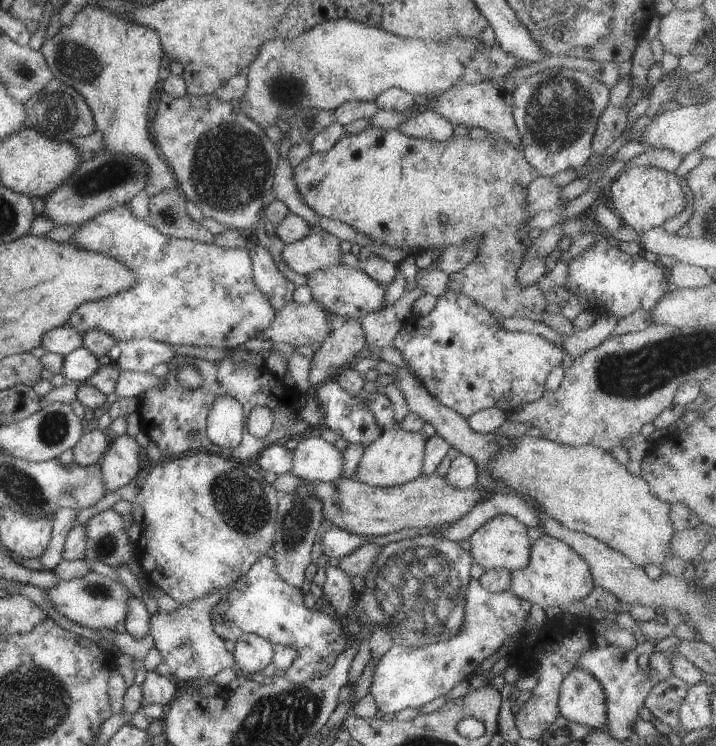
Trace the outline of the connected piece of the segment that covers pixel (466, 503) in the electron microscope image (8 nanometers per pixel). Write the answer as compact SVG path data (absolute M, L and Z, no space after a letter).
M436 473L420 475L406 484L390 488L373 487L343 477L315 485L312 494L316 494L323 504L323 518L334 527L362 537L386 536L403 528L422 528L423 531L448 526L466 516L488 494L478 484L456 489L448 484L446 476Z

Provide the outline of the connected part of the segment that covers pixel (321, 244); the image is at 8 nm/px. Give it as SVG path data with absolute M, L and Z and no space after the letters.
M312 232L304 238L285 244L282 262L296 274L312 274L316 270L344 265L340 238L327 232Z

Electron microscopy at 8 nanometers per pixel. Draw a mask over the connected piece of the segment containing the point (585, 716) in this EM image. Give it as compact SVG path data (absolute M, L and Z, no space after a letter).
M576 669L564 678L559 694L559 715L594 730L607 726L606 693L595 676Z

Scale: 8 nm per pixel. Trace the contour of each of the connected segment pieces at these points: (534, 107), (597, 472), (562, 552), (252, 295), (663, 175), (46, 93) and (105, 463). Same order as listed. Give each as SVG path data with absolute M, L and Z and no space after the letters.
M556 68L545 69L528 78L522 78L514 91L514 122L522 139L526 160L540 176L554 177L558 172L582 168L594 152L592 141L602 111L609 104L610 89L586 71Z
M524 434L515 440L514 448L500 450L492 458L492 462L488 462L486 470L490 470L492 476L504 482L510 490L534 498L540 508L550 518L556 518L562 526L604 542L608 548L627 555L638 567L654 564L662 569L664 564L675 556L670 548L672 538L676 534L670 520L671 505L652 494L644 478L640 474L631 473L627 465L619 463L610 451L592 445L573 447L552 442L544 437L534 438Z
M543 535L531 546L531 556L524 570L511 572L510 592L519 599L538 604L543 609L559 606L575 608L595 587L586 561L569 544L550 535Z
M129 204L114 206L85 222L69 242L78 248L120 260L126 268L132 268L136 276L136 284L126 292L80 304L67 322L78 332L85 333L96 328L116 338L118 344L130 339L146 338L174 346L184 344L194 348L210 346L232 350L253 339L256 332L264 332L274 320L275 308L254 284L249 247L222 248L214 243L168 237L150 223L136 218Z
M634 166L619 173L618 180L610 188L607 202L622 224L643 233L654 227L662 227L666 220L680 214L686 206L686 194L680 184L681 178L673 172L651 166Z
M56 77L24 104L26 125L50 139L71 142L72 138L86 136L97 130L92 110L84 97Z
M126 433L110 444L100 464L102 480L109 493L135 480L146 459L136 439Z

